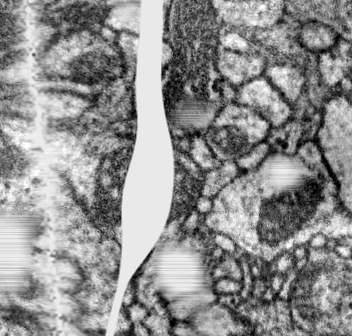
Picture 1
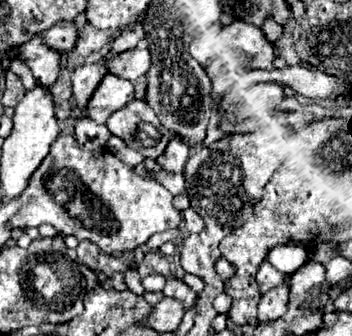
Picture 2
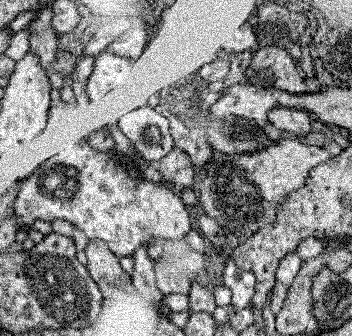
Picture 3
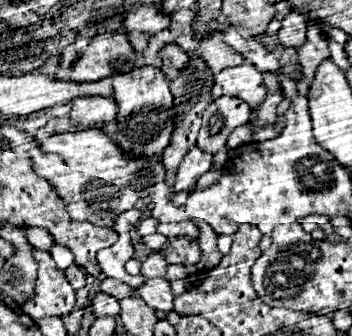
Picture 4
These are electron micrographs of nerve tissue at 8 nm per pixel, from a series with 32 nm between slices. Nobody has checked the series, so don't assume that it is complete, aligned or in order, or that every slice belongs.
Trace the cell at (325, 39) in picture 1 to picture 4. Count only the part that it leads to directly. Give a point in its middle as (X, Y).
(292, 35)

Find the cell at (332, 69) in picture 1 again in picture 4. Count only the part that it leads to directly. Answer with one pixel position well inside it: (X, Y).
(315, 51)

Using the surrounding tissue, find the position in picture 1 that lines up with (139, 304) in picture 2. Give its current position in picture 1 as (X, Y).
(242, 310)

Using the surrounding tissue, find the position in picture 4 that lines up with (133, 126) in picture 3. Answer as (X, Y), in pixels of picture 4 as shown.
(234, 115)

